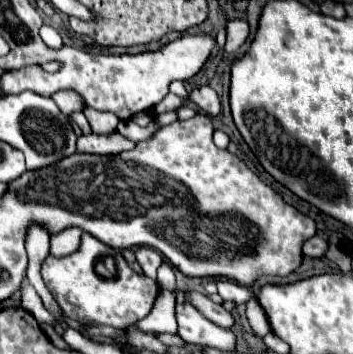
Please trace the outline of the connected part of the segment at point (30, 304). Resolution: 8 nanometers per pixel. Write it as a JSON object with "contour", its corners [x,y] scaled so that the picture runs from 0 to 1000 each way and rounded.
{"contour":[[[79,791],[62,794],[59,867],[88,884],[108,912],[136,912],[142,918],[167,912],[159,898],[136,881],[102,819]]]}

